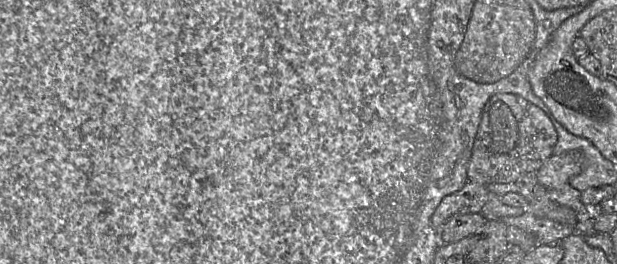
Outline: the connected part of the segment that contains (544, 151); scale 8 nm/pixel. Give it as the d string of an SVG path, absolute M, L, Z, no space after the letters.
M495 94L482 111L468 163L468 181L488 187L497 183L515 183L524 174L537 172L553 155L557 141L553 122L543 110L520 95Z

